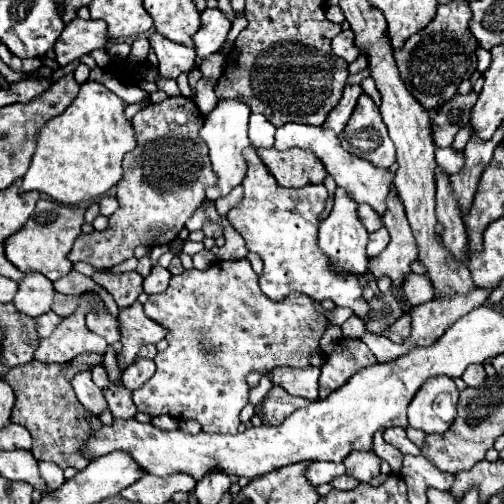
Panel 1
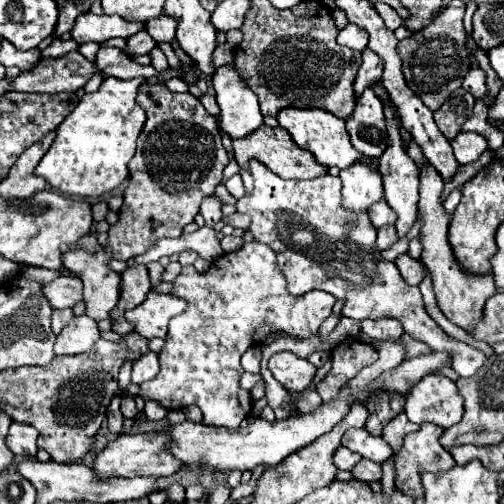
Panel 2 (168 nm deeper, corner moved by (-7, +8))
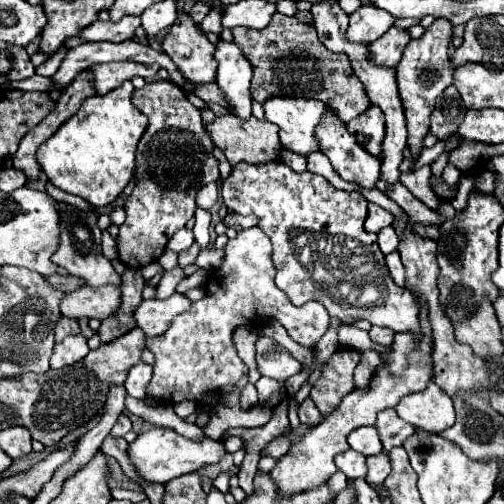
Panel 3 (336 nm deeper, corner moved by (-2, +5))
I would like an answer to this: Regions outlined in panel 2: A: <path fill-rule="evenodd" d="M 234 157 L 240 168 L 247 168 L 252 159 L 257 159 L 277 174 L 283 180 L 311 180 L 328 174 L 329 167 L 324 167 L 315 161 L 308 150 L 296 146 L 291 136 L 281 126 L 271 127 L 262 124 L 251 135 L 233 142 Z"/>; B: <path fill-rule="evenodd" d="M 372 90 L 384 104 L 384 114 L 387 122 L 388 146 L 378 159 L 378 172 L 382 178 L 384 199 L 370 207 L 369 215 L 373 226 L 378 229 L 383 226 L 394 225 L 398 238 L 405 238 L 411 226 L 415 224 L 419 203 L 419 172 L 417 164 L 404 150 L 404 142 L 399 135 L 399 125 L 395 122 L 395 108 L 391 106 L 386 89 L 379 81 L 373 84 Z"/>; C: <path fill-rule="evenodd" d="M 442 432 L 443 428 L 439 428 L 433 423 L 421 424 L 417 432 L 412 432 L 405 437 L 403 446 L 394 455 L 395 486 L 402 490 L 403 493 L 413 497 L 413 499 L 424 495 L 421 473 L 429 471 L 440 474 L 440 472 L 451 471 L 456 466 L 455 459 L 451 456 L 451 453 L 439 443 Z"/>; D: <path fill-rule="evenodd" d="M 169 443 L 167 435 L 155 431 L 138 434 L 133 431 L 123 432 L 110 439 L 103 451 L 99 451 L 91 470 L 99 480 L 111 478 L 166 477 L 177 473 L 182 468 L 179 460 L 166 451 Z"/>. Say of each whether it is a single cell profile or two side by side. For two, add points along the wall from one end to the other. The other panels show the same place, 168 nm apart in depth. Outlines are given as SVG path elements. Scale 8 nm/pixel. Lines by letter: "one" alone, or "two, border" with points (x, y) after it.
A: one
B: two, border (385, 199), (386, 203), (395, 213), (394, 224)
C: one
D: one

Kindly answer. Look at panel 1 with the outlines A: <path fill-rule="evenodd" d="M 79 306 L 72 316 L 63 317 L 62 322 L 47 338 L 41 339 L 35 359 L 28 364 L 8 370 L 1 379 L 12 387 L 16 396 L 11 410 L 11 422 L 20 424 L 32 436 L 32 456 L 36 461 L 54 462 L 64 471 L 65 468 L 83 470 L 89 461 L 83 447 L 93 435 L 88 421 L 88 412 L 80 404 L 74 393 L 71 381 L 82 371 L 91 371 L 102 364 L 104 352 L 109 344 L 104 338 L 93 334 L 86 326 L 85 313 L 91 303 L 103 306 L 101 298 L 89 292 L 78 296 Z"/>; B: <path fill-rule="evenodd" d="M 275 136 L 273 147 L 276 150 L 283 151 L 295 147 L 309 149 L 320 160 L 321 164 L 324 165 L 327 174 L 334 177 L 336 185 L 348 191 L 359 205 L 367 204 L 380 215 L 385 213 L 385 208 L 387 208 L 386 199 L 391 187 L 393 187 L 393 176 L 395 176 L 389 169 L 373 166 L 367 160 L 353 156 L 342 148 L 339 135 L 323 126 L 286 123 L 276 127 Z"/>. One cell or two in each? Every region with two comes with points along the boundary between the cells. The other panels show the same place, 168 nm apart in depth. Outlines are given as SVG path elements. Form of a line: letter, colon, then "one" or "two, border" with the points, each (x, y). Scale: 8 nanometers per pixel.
A: two, border (103, 354), (95, 351), (83, 351), (63, 363), (47, 363), (34, 359)
B: one

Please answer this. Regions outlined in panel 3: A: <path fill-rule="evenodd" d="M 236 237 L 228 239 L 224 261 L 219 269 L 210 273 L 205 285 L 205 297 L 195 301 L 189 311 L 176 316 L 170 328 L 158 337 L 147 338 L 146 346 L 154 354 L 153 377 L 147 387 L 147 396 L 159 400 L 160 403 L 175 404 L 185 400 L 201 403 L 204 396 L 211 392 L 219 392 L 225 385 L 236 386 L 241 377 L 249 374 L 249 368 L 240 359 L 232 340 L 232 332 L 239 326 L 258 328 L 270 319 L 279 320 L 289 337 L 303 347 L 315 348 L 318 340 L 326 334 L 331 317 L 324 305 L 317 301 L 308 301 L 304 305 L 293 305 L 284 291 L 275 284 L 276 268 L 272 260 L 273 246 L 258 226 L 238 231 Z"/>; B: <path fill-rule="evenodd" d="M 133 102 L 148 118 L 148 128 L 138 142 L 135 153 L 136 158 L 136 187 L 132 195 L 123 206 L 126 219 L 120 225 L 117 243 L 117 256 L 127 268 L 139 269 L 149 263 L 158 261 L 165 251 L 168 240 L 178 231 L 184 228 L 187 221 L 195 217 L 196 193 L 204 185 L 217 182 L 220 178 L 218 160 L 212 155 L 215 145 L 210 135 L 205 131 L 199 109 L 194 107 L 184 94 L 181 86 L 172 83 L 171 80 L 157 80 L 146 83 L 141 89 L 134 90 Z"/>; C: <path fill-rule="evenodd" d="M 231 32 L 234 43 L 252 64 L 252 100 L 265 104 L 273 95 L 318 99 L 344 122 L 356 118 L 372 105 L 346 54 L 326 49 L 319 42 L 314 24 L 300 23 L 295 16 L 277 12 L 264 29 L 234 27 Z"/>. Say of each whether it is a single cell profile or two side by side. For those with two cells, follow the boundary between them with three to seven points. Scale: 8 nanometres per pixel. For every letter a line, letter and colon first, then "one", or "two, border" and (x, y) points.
A: one
B: one
C: one

